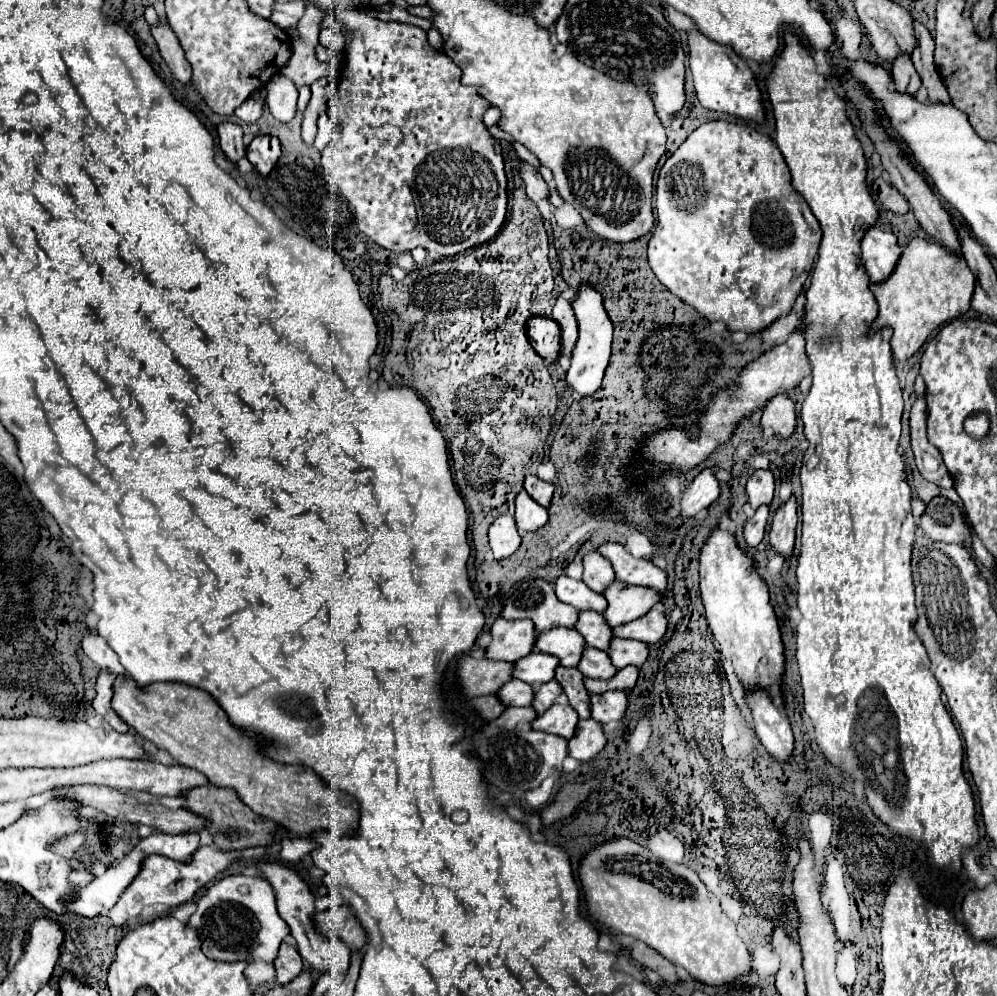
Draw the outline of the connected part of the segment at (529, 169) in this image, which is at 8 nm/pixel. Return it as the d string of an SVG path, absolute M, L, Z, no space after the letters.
M523 164L521 168L519 168L519 172L521 172L521 178L523 178L523 182L525 182L525 186L527 186L527 196L535 202L535 204L549 204L549 186L547 186L547 182L541 178L541 174L533 168L533 166L529 166L529 164Z

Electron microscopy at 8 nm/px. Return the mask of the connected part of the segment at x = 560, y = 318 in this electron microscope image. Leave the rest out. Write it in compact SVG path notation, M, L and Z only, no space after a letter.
M557 298L551 318L561 326L561 356L571 356L573 344L577 344L577 320L571 304L565 298Z

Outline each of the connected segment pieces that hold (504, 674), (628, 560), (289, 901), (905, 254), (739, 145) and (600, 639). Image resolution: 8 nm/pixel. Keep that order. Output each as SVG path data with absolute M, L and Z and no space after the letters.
M463 656L459 662L459 684L461 690L475 698L485 694L497 694L499 688L513 678L511 662L495 662L489 658Z
M607 542L599 546L599 552L611 560L615 574L619 580L633 584L633 586L649 586L659 592L667 590L667 572L655 566L651 560L645 558L635 558L631 556L625 546L617 542Z
M259 864L259 868L263 870L265 878L271 882L275 896L277 896L277 910L279 916L287 922L287 926L291 928L291 936L297 940L297 950L301 954L303 960L307 960L309 970L311 972L319 972L319 974L327 974L329 970L341 970L347 972L349 968L349 954L351 950L339 942L339 940L327 940L321 934L317 934L315 926L313 926L313 894L309 892L309 886L291 870L285 868L283 864Z
M913 238L903 248L893 276L889 276L889 280L883 280L881 284L871 284L879 314L869 328L869 334L879 332L881 328L891 328L893 356L895 360L905 362L925 344L933 330L969 310L973 288L975 276L961 256L947 252L941 244Z
M717 120L717 122L707 122L699 126L695 132L689 134L689 138L675 150L675 154L665 162L665 166L659 172L657 178L657 188L655 188L655 208L657 208L657 224L649 240L649 266L655 272L655 276L685 304L693 306L699 310L701 316L705 316L709 322L723 322L729 330L741 330L745 334L761 334L771 322L775 322L779 316L787 314L793 310L795 300L799 292L803 290L803 282L809 278L809 272L813 268L819 240L821 240L821 228L819 222L813 218L811 210L807 208L805 200L793 190L791 186L791 176L789 168L775 146L775 142L757 132L755 128L749 126L739 126L733 122Z
M593 610L581 612L575 628L585 638L587 646L593 646L599 650L609 650L609 640L615 638L609 624L605 624L605 616L601 616L599 612L593 612Z

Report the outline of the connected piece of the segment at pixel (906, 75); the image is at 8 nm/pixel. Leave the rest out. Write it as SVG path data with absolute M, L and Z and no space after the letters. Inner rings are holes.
M903 52L901 56L897 56L897 60L893 60L891 74L893 74L893 80L895 80L895 88L899 92L915 94L917 88L921 86L921 78L917 76L917 70L913 68L911 56L907 52Z

